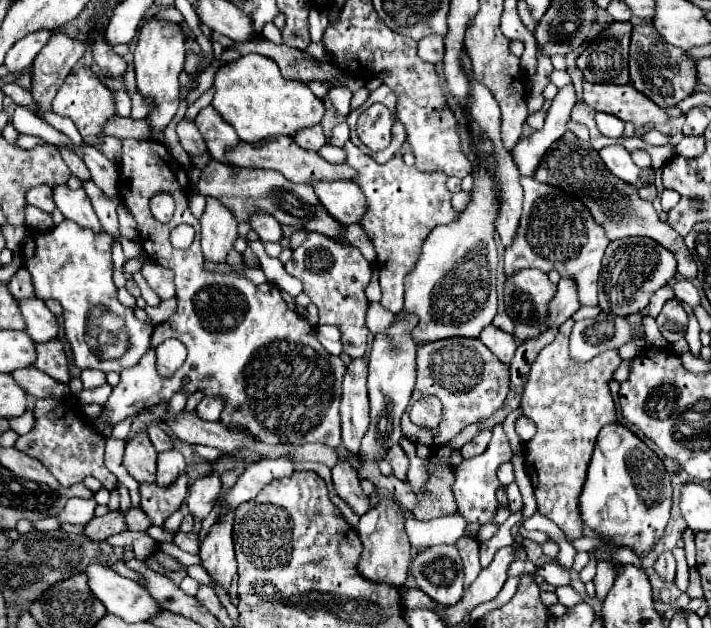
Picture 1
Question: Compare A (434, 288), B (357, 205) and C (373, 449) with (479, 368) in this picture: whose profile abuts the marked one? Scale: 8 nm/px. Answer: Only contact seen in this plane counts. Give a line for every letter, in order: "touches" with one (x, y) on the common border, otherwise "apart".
A: touches (447, 338)
B: apart
C: touches (415, 370)

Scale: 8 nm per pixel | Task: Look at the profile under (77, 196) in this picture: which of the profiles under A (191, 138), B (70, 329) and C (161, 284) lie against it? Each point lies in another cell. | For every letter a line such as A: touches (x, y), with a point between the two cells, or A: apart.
A: apart
B: touches (83, 226)
C: apart

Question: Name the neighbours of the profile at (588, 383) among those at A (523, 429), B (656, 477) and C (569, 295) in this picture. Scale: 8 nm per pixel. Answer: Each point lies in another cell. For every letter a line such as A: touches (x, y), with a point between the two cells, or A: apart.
A: touches (535, 427)
B: touches (587, 471)
C: touches (564, 321)

